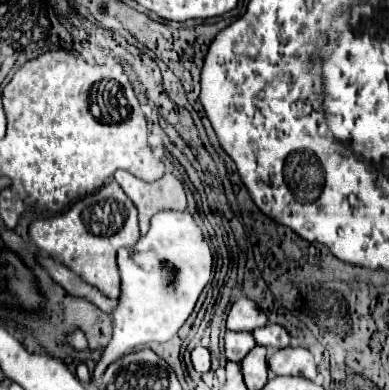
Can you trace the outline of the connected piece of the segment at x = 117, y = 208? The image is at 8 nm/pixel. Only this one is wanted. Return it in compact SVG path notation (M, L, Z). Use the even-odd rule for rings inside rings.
M116 181L80 199L62 215L56 215L52 219L38 219L30 225L30 239L38 245L42 253L62 261L76 275L98 287L110 299L120 297L120 273L116 265L116 253L120 247L134 245L138 237L140 233L136 207L128 201Z

